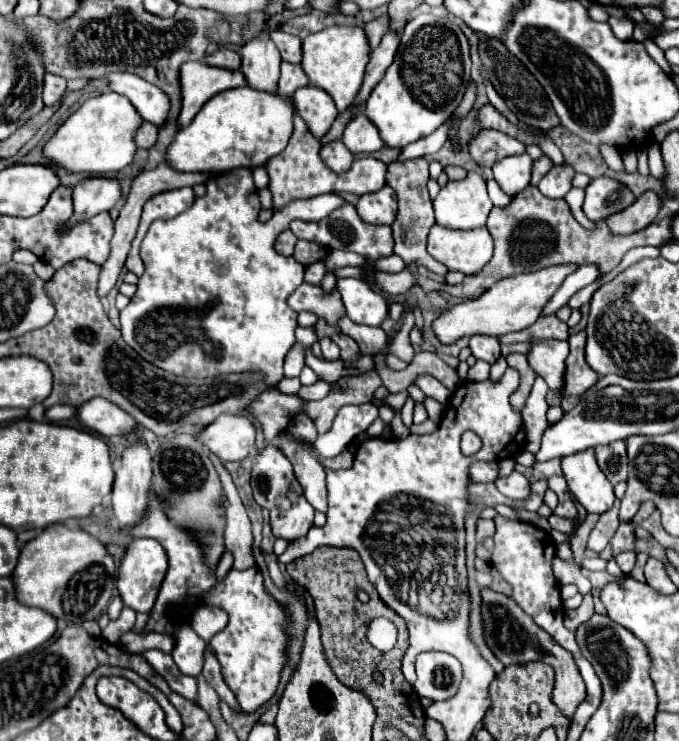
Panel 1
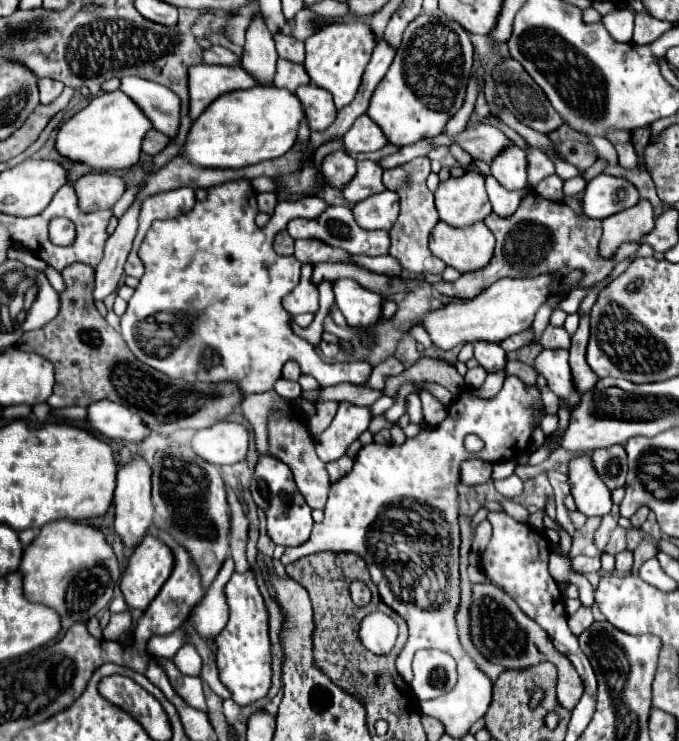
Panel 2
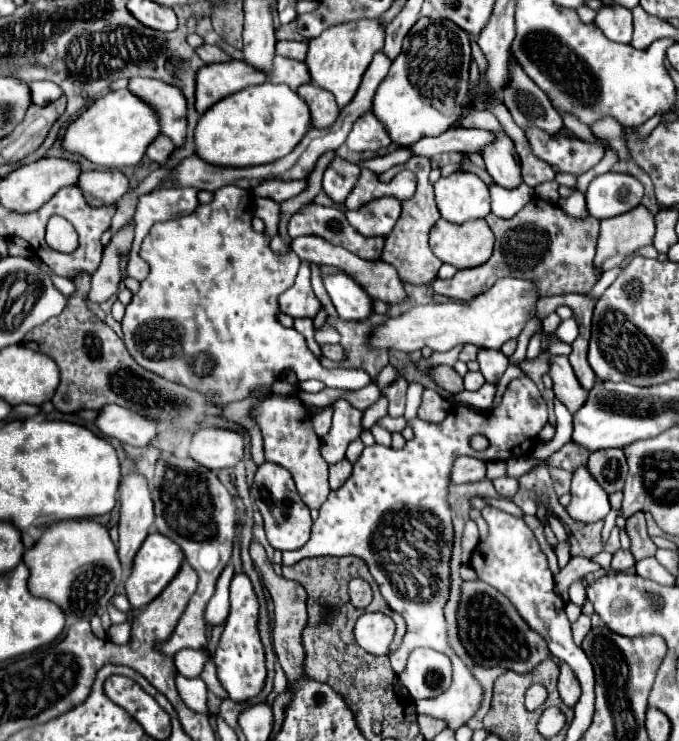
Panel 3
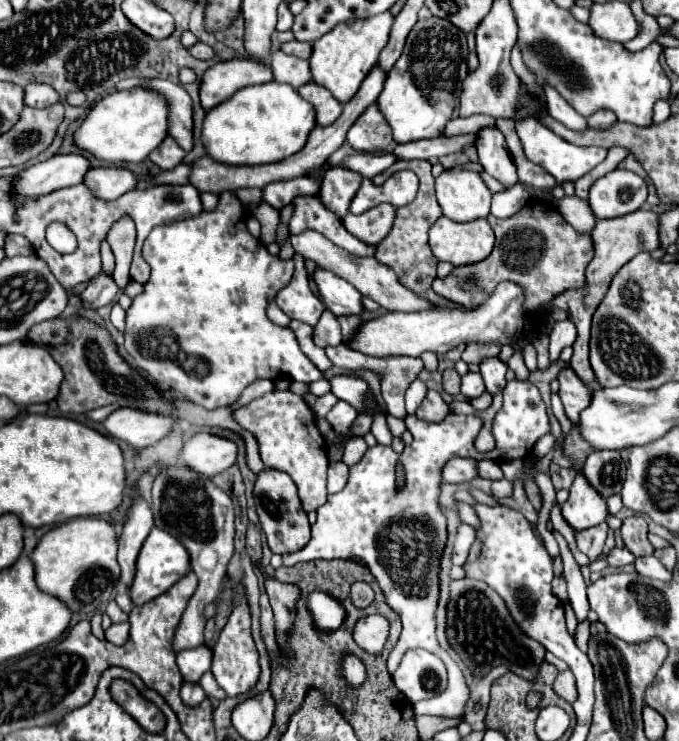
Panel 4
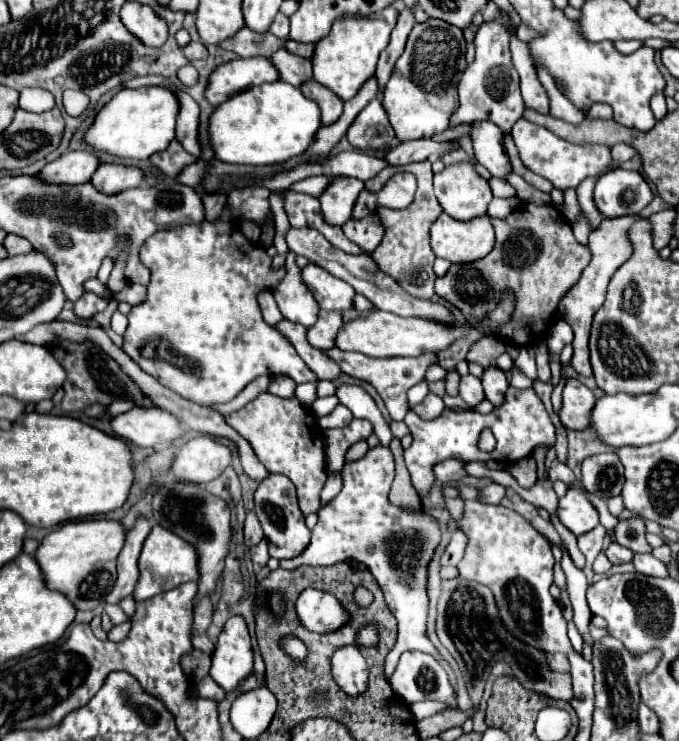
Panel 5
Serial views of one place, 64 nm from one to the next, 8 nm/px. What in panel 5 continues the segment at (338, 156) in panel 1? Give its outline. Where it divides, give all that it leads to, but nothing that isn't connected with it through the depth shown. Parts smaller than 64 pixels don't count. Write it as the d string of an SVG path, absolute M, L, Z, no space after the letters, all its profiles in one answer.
M346 176L330 178L330 184L324 190L324 196L320 196L322 212L328 224L342 226L344 220L352 218L352 206L362 188L364 188L364 182L356 178L346 178Z

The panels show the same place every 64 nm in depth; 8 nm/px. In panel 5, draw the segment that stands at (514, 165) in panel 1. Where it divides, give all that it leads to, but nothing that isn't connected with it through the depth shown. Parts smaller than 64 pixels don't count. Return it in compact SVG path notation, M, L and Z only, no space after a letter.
M476 122L470 136L474 142L476 162L480 162L492 176L506 180L508 174L512 174L512 166L504 150L504 132L496 128L496 124Z

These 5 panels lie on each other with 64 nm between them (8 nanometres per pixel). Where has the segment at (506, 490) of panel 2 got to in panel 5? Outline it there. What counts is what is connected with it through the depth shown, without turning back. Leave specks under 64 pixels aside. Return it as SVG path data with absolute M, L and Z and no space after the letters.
M492 482L490 486L480 490L480 502L486 502L486 504L500 504L500 500L504 496L506 496L506 488L496 482Z

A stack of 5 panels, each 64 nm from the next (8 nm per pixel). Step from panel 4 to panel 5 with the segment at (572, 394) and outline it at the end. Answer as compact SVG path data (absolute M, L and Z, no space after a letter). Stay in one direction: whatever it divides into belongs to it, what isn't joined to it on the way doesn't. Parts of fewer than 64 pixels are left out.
M568 378L562 392L562 410L560 420L566 428L584 430L588 428L588 412L592 410L596 396L580 380Z

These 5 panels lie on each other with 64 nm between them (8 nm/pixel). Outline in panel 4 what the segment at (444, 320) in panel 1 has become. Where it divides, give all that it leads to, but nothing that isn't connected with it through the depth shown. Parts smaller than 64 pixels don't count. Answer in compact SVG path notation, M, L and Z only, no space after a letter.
M500 282L492 296L474 310L434 306L418 312L388 312L366 322L356 336L350 340L350 348L360 350L366 356L420 356L426 350L436 354L446 354L460 342L470 344L512 344L520 338L526 310L524 310L524 290L514 282Z

